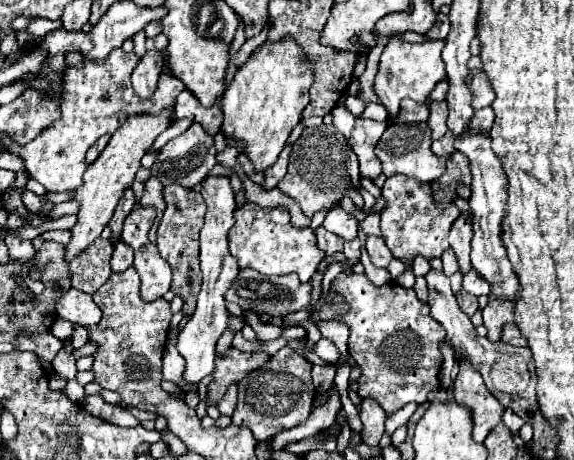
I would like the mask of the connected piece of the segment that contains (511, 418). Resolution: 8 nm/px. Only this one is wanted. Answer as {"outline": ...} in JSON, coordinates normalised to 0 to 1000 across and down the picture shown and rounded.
{"outline":[[[882,887],[882,891],[878,891],[878,909],[875,909],[875,913],[878,913],[878,922],[882,922],[895,943],[913,926],[913,913],[909,913],[899,896],[892,896],[889,887]]]}

